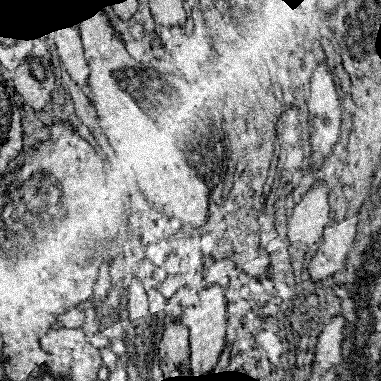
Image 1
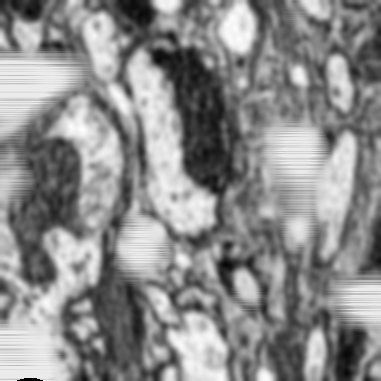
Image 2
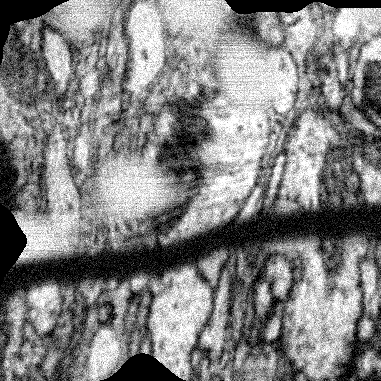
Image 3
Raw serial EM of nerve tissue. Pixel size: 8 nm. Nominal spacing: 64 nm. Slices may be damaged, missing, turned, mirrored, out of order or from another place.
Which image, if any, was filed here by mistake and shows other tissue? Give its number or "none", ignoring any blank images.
none

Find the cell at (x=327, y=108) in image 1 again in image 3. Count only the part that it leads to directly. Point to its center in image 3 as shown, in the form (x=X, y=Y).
(x=58, y=58)

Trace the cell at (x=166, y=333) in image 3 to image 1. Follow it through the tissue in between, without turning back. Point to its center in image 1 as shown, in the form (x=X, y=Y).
(x=208, y=320)

